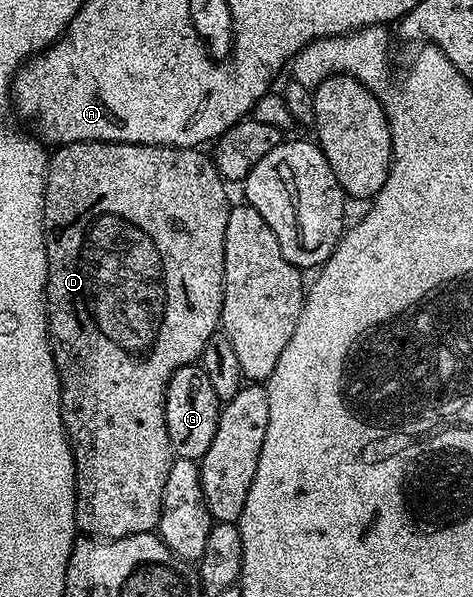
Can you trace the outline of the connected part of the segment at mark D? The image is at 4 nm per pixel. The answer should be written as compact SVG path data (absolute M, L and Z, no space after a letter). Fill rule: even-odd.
M65 143L56 146L50 152L47 161L47 184L43 198L43 238L47 241L47 337L51 344L53 361L59 370L59 392L61 393L61 413L63 414L63 429L67 440L71 443L71 451L75 454L75 526L84 536L96 541L105 539L120 539L146 531L154 532L159 526L161 505L165 493L165 479L169 477L169 469L173 462L173 452L169 441L169 429L165 425L165 397L167 386L177 369L190 367L202 356L205 341L213 337L221 327L223 318L223 278L225 277L225 224L229 221L232 200L227 200L225 180L215 168L215 160L203 149L194 147L154 147L144 143Z

